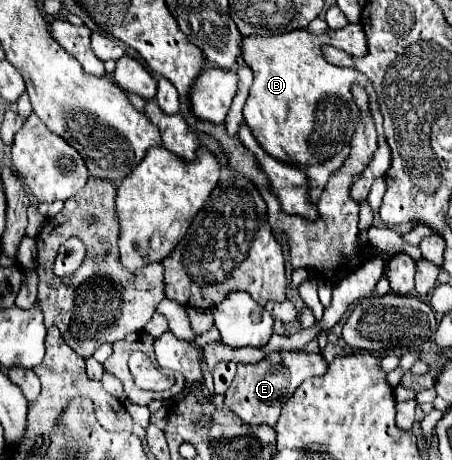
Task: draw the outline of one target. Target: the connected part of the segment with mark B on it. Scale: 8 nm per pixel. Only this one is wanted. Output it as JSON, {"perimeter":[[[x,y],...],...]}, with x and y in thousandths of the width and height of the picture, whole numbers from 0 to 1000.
{"perimeter":[[[781,50],[750,67],[728,63],[706,80],[679,63],[657,63],[613,80],[542,80],[529,141],[560,154],[560,185],[538,233],[538,254],[560,298],[600,341],[626,354],[648,354],[679,376],[684,437],[701,441],[732,376],[746,372],[772,337],[777,289],[785,289],[785,272],[794,263],[794,233],[785,228],[772,189],[781,180],[803,185],[821,211],[821,246],[838,289],[838,324],[830,328],[808,376],[785,393],[785,437],[799,441],[808,437],[825,389],[847,385],[865,363],[865,324],[847,293],[847,254],[838,246],[834,202],[821,176],[785,150],[728,141],[710,120],[710,98],[719,93],[763,107],[790,124],[812,120],[812,80],[803,59]]]}

